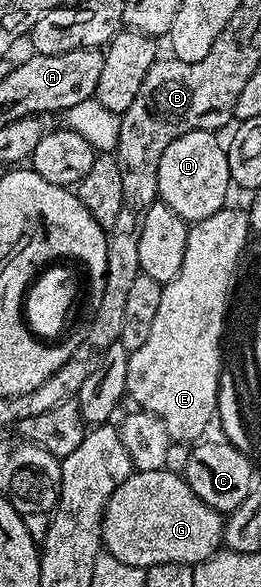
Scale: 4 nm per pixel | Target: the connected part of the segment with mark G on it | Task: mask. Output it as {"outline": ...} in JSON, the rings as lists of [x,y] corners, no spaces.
{"outline":[[[169,468],[160,471],[134,471],[128,479],[124,479],[124,483],[120,483],[120,487],[116,487],[116,491],[112,491],[102,516],[102,543],[105,552],[120,559],[120,563],[128,563],[144,570],[156,563],[184,563],[195,566],[219,552],[223,544],[223,514],[205,505],[194,494],[192,487],[188,487],[185,476],[178,474],[177,477],[170,472]]]}

